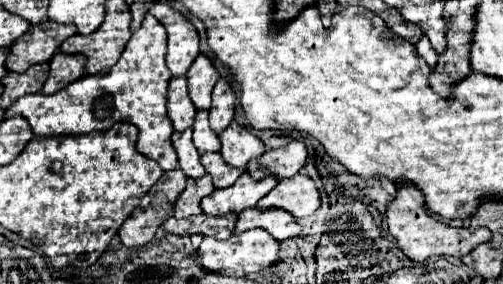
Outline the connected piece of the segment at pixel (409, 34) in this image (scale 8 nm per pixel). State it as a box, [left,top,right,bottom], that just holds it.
[392,20,422,42]

